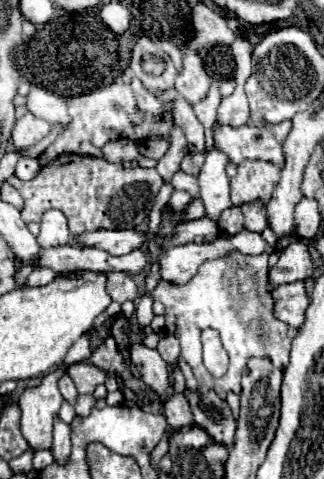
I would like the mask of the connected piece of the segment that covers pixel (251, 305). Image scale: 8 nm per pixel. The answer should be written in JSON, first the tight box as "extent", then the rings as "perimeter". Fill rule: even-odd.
{"extent":[152,253,296,399],"perimeter":[[[232,253],[226,255],[222,259],[214,259],[214,261],[204,261],[198,269],[198,273],[186,283],[186,285],[172,285],[172,283],[162,283],[154,289],[152,297],[154,301],[160,301],[166,307],[166,331],[174,333],[180,339],[182,345],[182,357],[184,361],[192,367],[194,377],[200,383],[200,391],[210,391],[214,389],[222,399],[226,397],[228,391],[240,393],[240,375],[242,369],[248,361],[248,357],[252,355],[268,355],[276,367],[284,367],[288,365],[288,353],[290,353],[290,345],[292,339],[296,337],[296,329],[290,331],[290,327],[286,323],[282,323],[280,319],[276,319],[272,315],[272,297],[268,291],[268,253],[264,255],[242,255],[242,253]],[[204,329],[216,329],[222,337],[222,343],[226,345],[226,351],[230,355],[230,365],[226,371],[226,377],[222,379],[212,379],[212,375],[204,369],[202,361],[200,361],[200,333]]]}

